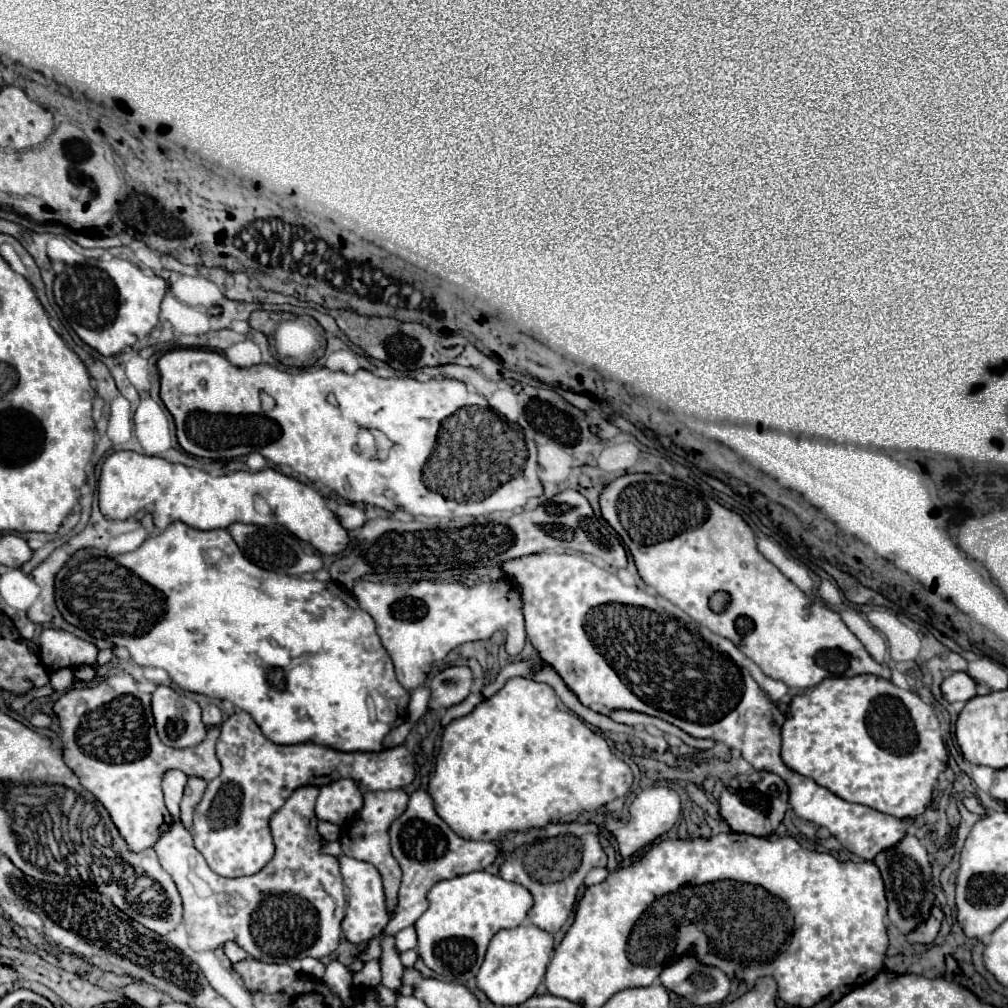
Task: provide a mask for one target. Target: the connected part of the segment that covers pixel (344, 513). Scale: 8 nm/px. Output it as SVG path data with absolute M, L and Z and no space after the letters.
M347 503L347 505L339 505L337 511L335 511L335 515L337 515L339 523L341 523L347 531L357 529L357 527L361 527L361 525L367 521L367 519L365 519L365 513L363 513L359 507L351 505L351 503Z

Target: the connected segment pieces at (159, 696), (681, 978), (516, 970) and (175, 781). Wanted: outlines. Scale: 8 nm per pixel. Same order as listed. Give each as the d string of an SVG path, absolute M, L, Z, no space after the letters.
M159 685L151 707L157 733L165 745L183 749L205 739L207 727L201 721L201 707L193 699L183 699L171 687Z
M683 957L675 965L663 969L659 981L667 991L685 997L697 1007L721 1005L731 987L731 981L723 971L717 967L705 967L695 957Z
M519 925L501 929L489 943L485 961L477 973L477 987L489 997L491 1003L515 1007L533 997L537 985L543 981L547 965L553 955L553 935L533 925Z
M167 771L163 779L163 793L165 793L165 805L169 813L173 815L173 821L179 821L179 803L185 791L187 775L183 771Z

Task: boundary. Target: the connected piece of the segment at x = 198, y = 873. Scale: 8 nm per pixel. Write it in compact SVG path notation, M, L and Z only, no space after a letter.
M299 787L275 813L275 819L271 819L275 857L265 865L265 869L251 877L227 879L213 873L203 855L193 847L193 835L187 833L185 827L171 827L161 835L153 849L161 867L171 875L181 893L183 925L193 951L215 951L227 941L235 941L261 963L289 963L303 957L323 959L339 947L341 919L345 915L345 887L337 859L321 853L321 835L317 833L319 819L313 811L317 795L317 787Z

